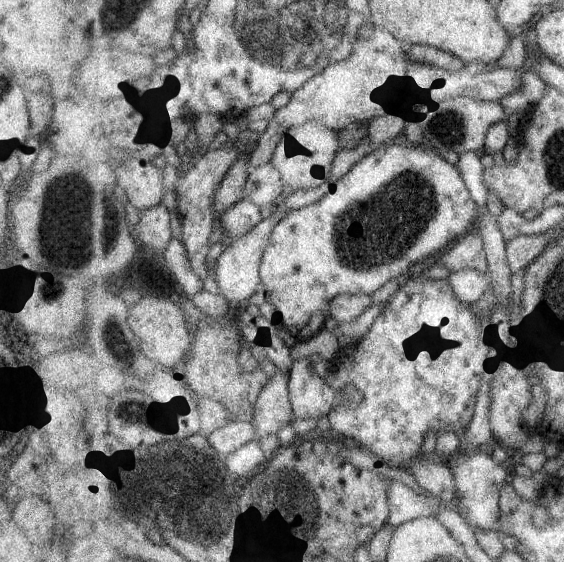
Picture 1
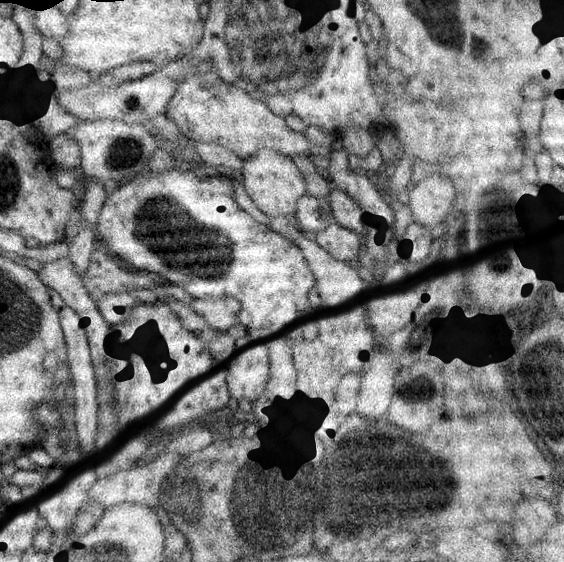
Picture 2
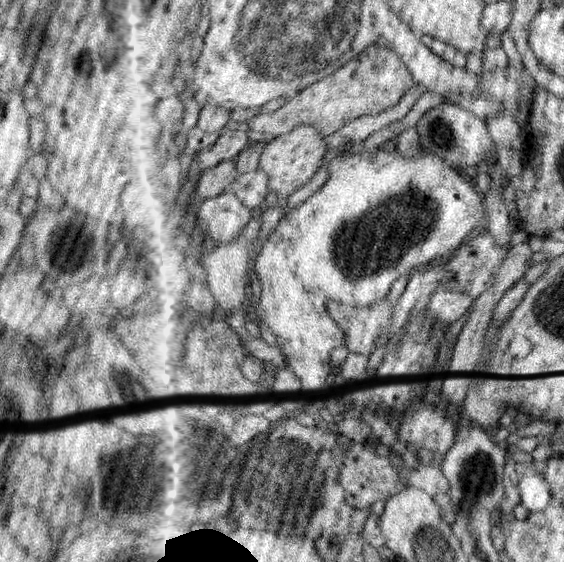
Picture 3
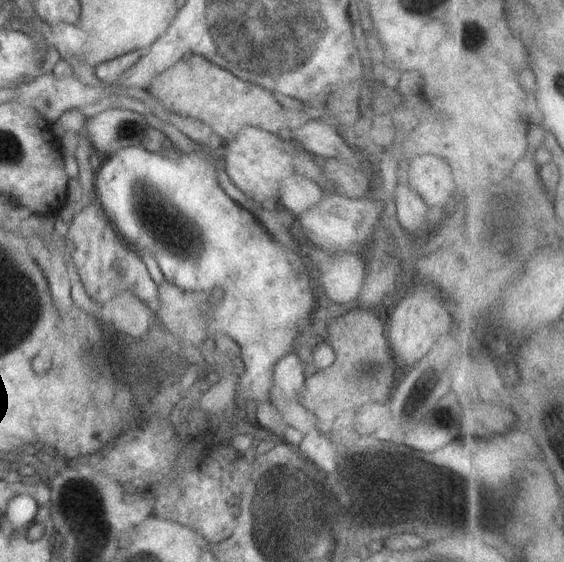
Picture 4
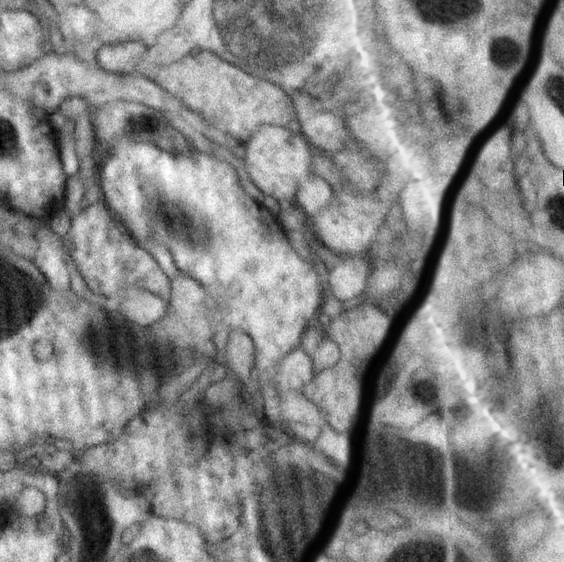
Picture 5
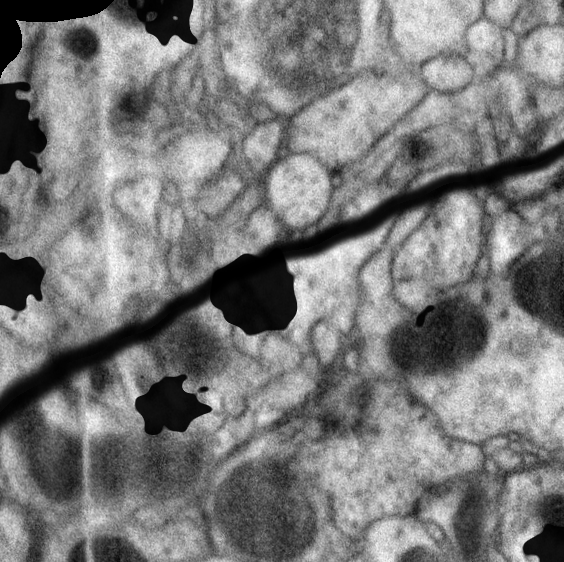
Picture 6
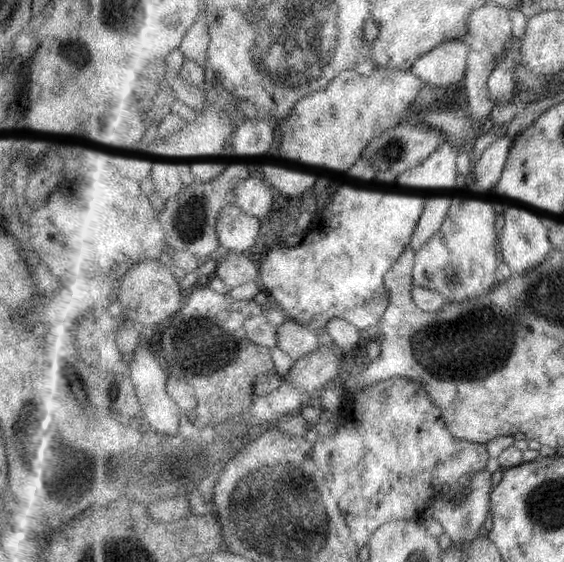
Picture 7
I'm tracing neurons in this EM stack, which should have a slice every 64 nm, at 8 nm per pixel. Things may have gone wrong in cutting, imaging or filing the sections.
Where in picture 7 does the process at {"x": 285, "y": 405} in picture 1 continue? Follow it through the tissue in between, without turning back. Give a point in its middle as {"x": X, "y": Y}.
{"x": 298, "y": 341}

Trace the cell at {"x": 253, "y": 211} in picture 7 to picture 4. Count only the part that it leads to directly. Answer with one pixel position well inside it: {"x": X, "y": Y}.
{"x": 297, "y": 193}

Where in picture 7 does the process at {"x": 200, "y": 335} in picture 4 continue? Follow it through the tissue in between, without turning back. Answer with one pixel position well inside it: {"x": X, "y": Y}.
{"x": 494, "y": 371}

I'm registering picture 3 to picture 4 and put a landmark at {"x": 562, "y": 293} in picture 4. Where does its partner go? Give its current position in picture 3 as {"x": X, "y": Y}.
{"x": 0, "y": 302}

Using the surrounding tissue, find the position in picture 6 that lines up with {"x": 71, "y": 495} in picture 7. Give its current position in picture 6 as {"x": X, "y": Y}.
{"x": 60, "y": 488}

